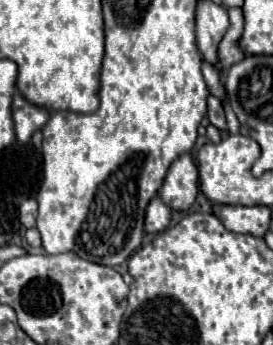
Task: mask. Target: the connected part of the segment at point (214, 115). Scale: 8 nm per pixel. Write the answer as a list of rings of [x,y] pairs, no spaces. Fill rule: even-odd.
[[[209,94],[209,98],[207,98],[207,118],[209,118],[209,122],[215,124],[217,128],[227,128],[221,100],[219,100],[217,96],[213,96],[213,94]]]

